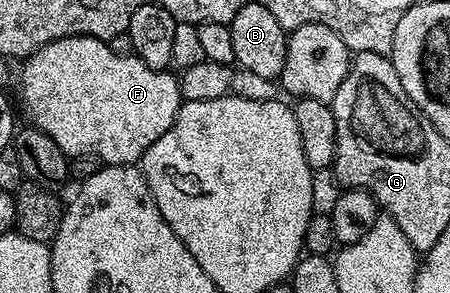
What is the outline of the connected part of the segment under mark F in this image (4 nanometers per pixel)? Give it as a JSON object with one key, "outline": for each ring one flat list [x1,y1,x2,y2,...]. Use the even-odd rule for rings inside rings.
{"outline":[[62,37,53,43,40,47,37,52,26,58,22,65,23,70,19,73,19,101,23,104,24,111,31,116,30,124,34,128,48,133,53,139,53,143,57,143,57,147,61,147,61,151,71,159,75,159,75,157,100,157,100,162,103,165,135,165,142,162,149,146,157,143,157,139,161,139,161,135,165,135,165,131,169,131,181,104,179,78,174,72,150,69,140,57,134,55,119,57,111,50,108,42,96,37]]}

